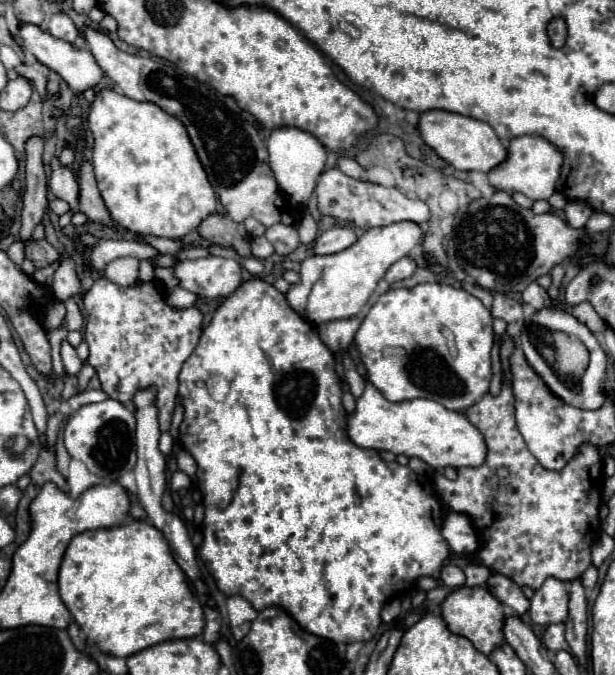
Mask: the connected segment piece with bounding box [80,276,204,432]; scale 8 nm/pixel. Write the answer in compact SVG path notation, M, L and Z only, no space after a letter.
M102 276L88 292L82 292L80 298L88 312L84 340L90 346L90 356L86 364L94 366L102 390L108 398L114 398L124 406L132 406L136 392L154 388L158 424L162 432L168 432L176 408L178 374L200 340L204 322L202 312L196 306L182 310L170 306L160 280L118 286Z

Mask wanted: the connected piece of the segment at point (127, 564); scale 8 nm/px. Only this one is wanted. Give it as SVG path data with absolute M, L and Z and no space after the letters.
M144 520L74 536L60 566L58 586L86 638L112 656L128 658L164 640L194 638L206 624L202 602L174 562L164 534Z

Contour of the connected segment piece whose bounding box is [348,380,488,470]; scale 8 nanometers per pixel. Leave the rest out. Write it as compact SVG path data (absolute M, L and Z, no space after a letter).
M368 380L364 394L356 400L356 412L348 416L348 436L352 438L354 444L362 448L372 448L372 450L390 450L394 454L406 454L408 458L416 456L430 464L436 470L444 470L448 466L452 468L478 468L486 462L486 440L480 434L480 430L460 412L446 410L440 402L426 400L426 398L416 398L416 400L404 400L404 402L388 402Z

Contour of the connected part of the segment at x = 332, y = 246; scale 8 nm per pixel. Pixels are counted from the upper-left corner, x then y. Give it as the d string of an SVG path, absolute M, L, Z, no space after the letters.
M334 226L326 232L322 232L314 242L314 254L336 254L346 250L356 242L354 230L348 226Z

